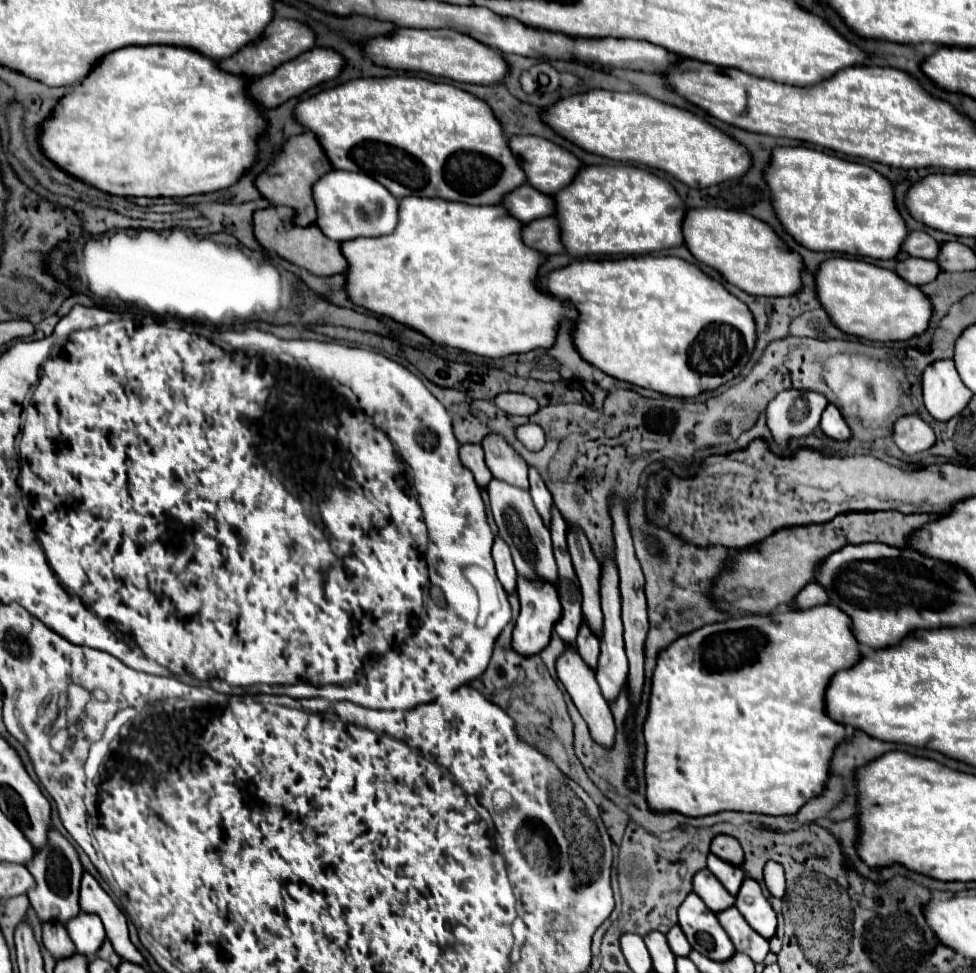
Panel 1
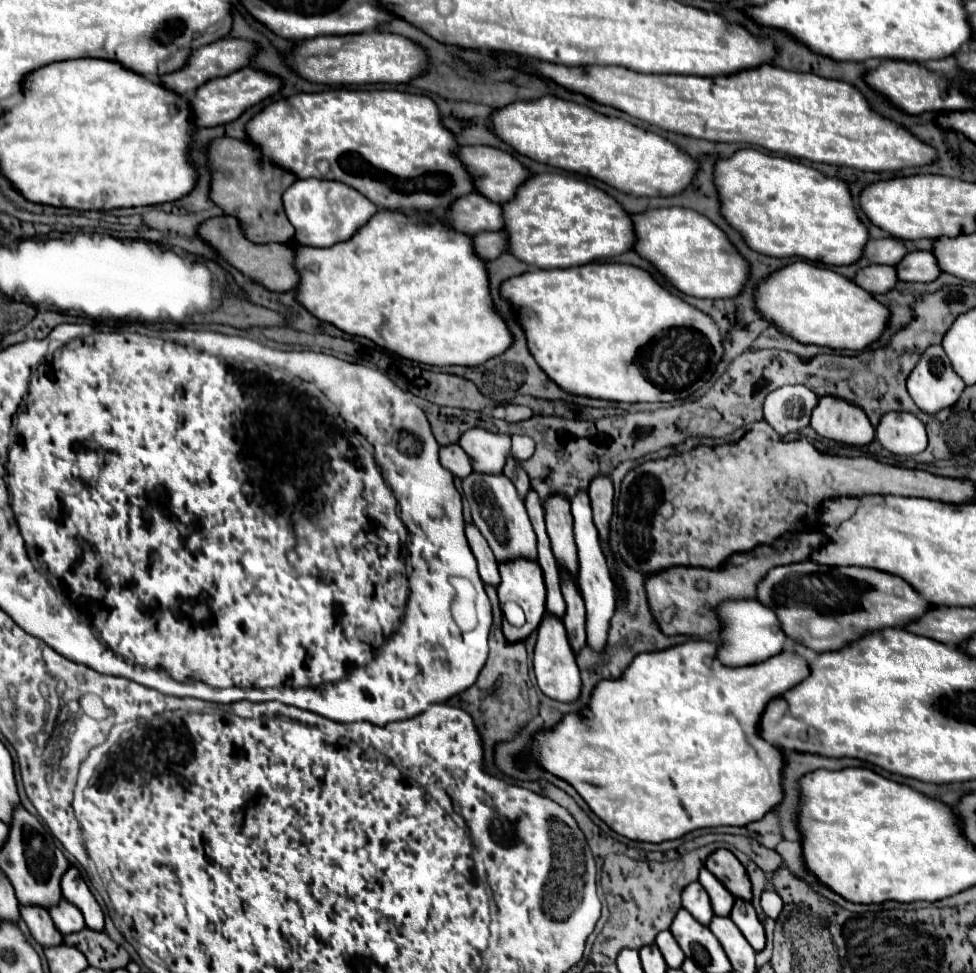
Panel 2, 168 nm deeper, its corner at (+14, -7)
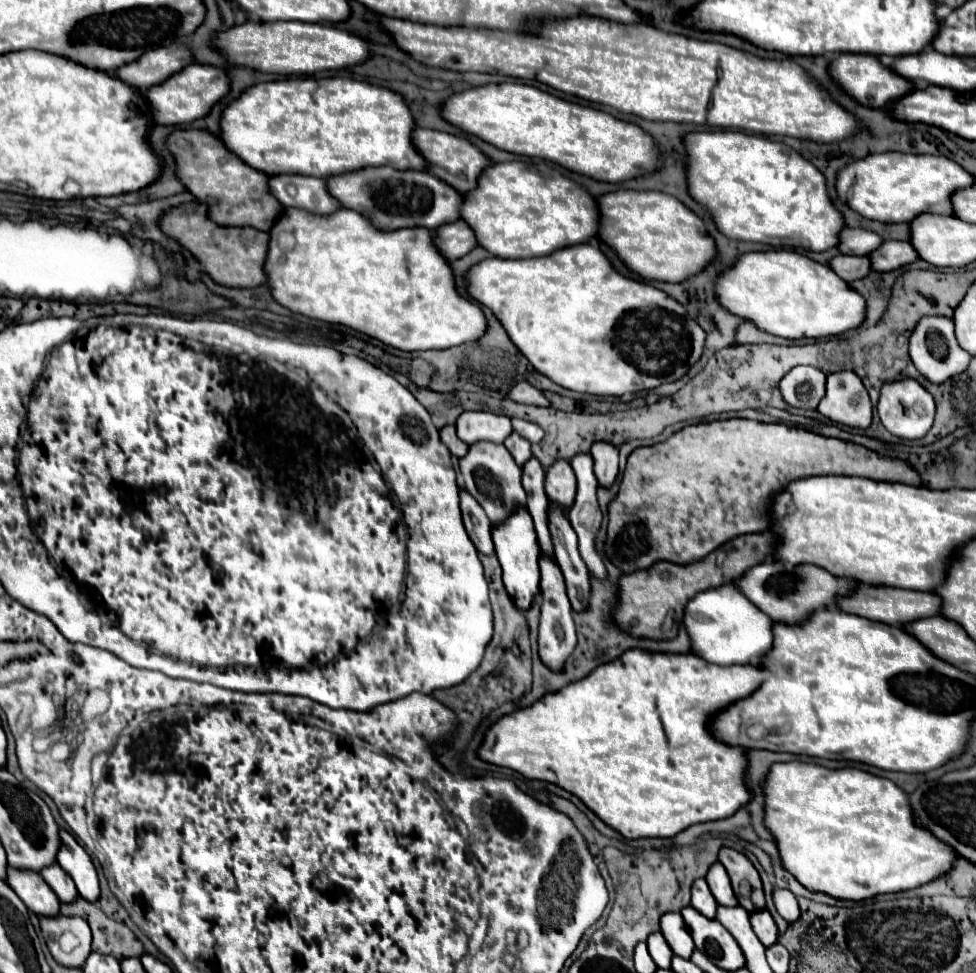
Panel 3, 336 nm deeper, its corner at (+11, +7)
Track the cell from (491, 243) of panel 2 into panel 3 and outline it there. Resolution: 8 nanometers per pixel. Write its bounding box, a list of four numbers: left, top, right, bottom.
[436,220,478,260]

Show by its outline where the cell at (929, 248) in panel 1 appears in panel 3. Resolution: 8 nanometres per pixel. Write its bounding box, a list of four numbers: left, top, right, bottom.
[840,228,884,256]

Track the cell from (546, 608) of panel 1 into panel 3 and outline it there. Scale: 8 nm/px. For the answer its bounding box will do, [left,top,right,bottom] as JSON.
[492,510,542,610]

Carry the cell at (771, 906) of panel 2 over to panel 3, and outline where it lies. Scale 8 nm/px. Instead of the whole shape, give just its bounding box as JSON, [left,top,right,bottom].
[772,888,800,922]

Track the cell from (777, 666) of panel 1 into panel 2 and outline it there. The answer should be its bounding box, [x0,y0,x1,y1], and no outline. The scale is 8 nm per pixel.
[533,642,809,842]

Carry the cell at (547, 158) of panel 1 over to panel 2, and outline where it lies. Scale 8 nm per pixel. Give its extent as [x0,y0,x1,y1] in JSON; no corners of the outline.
[457,146,529,204]

